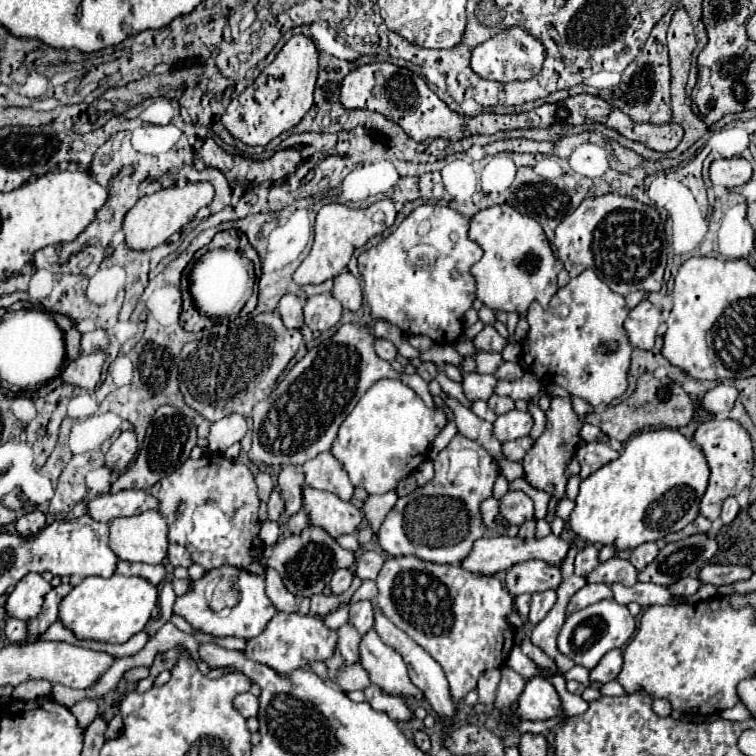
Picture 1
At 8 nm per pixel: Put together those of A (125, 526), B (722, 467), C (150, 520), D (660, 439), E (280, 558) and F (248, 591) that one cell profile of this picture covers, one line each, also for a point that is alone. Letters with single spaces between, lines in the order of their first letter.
A C
B
D
E
F

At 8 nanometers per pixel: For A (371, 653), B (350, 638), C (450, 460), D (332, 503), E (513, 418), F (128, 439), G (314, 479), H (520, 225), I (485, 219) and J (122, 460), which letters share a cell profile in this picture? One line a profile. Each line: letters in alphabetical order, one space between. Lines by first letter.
A
B
C
D
E
F J
G
H I

